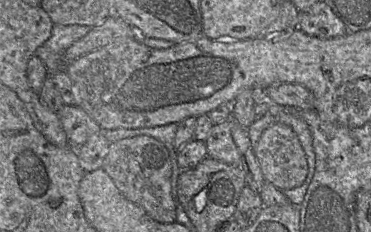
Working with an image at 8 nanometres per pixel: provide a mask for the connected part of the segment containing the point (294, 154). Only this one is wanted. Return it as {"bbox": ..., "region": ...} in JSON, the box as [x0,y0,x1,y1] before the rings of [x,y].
{"bbox":[254,122,308,191],"region":[[[276,122],[261,134],[254,149],[265,181],[281,191],[301,186],[308,174],[308,164],[305,152],[293,129]]]}

